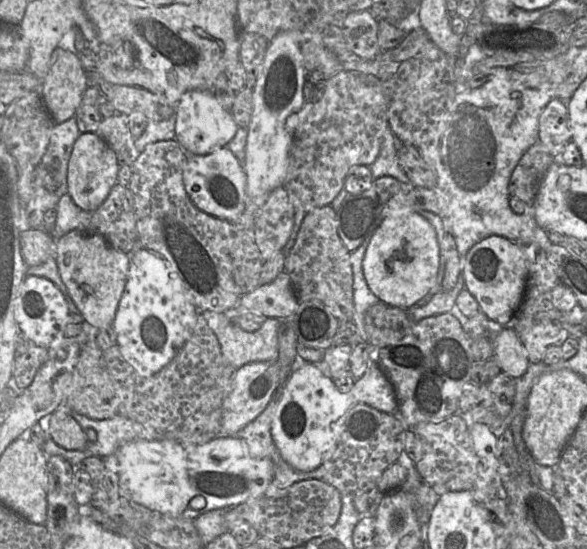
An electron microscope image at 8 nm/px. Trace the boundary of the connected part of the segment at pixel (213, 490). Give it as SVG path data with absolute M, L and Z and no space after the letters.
M222 436L214 438L213 440L202 445L184 445L177 442L168 440L142 440L137 439L127 442L121 445L115 453L118 465L119 465L119 478L122 478L122 482L126 484L126 489L129 489L131 499L149 509L150 511L157 511L159 513L169 515L175 518L183 518L194 520L203 513L215 510L215 509L227 509L250 500L255 500L264 495L270 482L273 478L273 464L269 459L256 459L249 453L248 447L244 441L239 441L234 436Z

